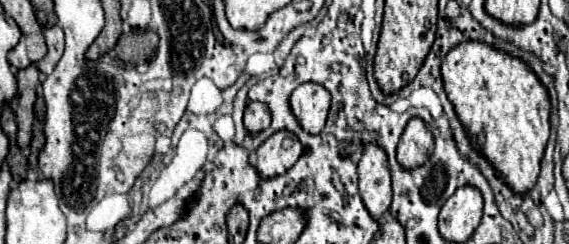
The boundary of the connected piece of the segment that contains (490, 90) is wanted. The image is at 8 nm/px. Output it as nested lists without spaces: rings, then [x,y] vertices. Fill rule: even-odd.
[[[463,41],[447,53],[441,73],[445,91],[473,147],[493,163],[513,191],[525,193],[533,189],[549,139],[551,113],[549,93],[535,71],[525,61],[483,41]]]

